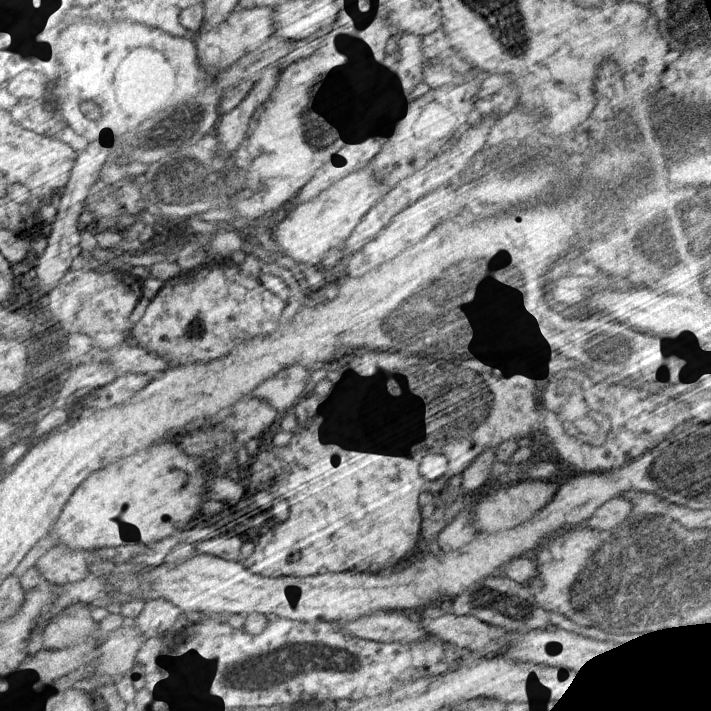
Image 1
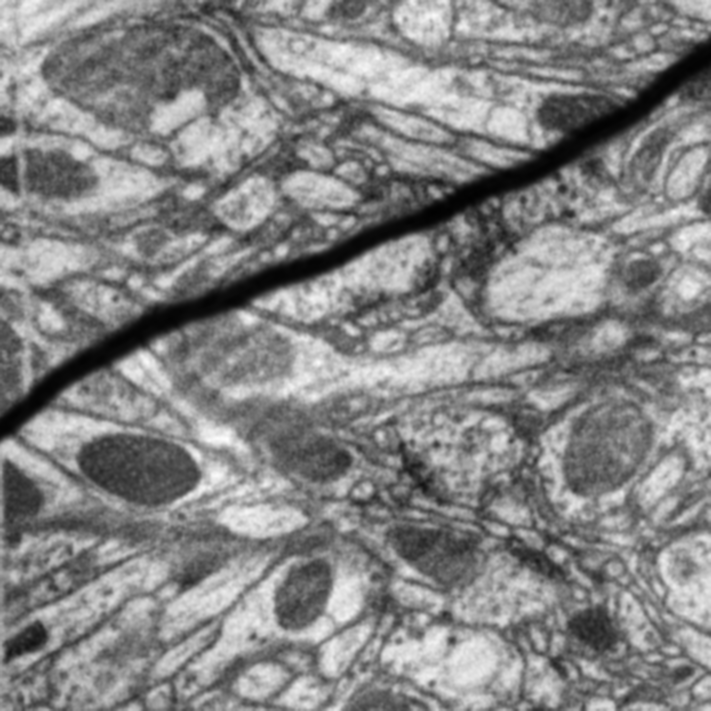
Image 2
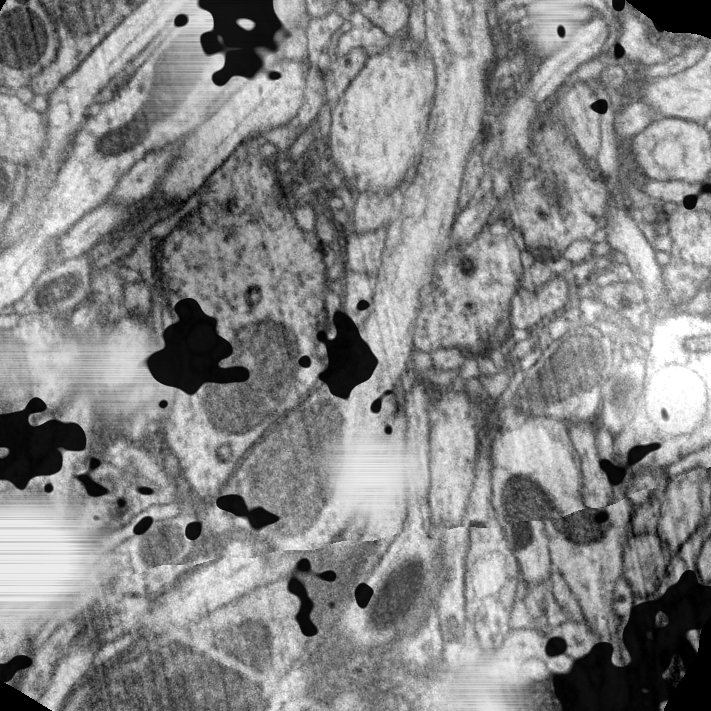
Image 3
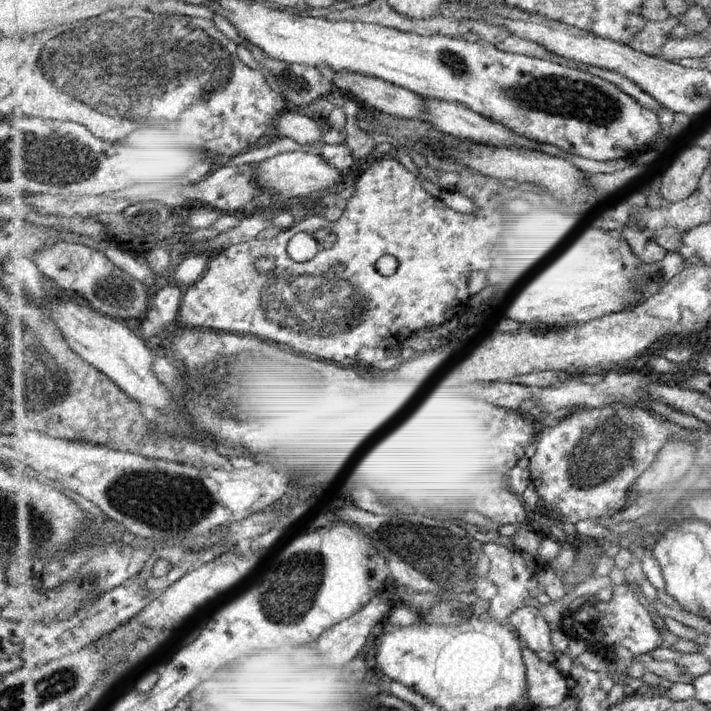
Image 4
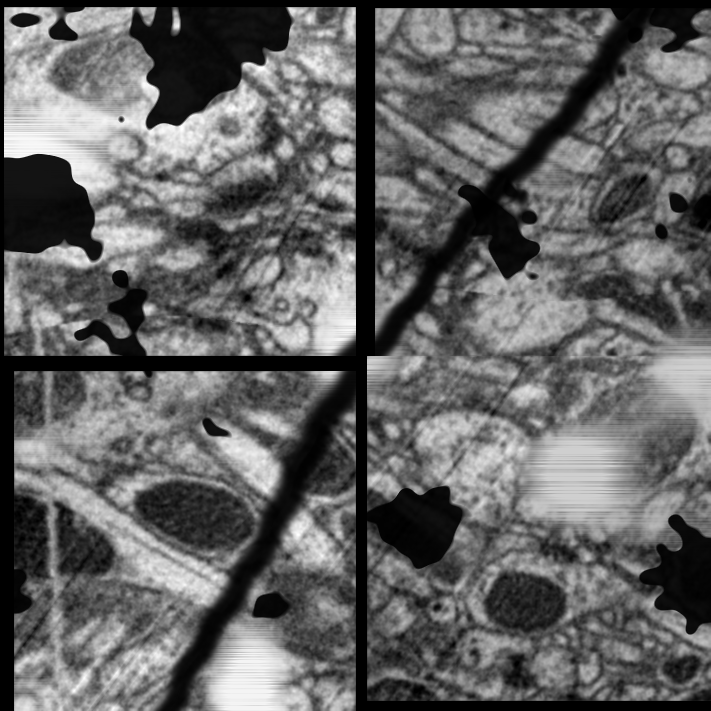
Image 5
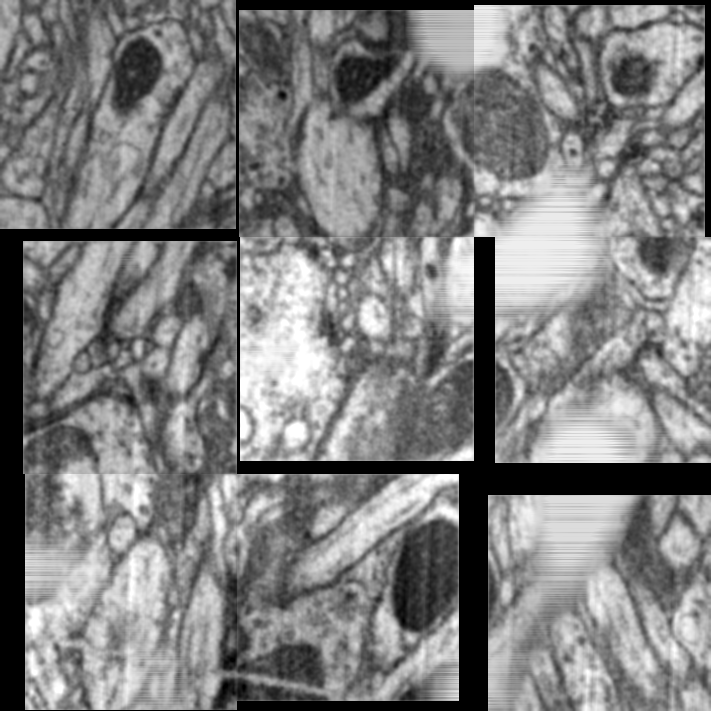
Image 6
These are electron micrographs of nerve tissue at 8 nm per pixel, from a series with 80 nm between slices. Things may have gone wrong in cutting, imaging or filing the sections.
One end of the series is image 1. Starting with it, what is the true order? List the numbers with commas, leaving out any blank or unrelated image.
1, 3, 4, 2, 6, 5

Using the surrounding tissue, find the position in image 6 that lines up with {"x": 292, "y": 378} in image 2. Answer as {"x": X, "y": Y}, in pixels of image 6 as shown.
{"x": 389, "y": 403}

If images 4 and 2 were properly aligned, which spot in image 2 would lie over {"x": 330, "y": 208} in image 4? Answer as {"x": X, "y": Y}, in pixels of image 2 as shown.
{"x": 334, "y": 226}

